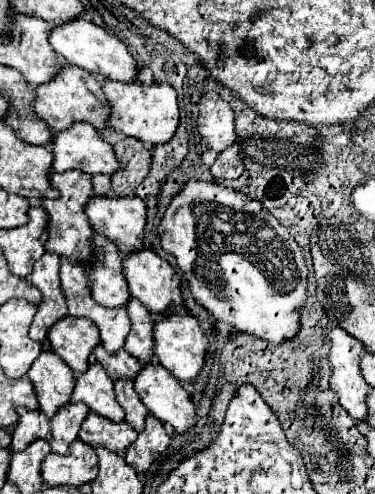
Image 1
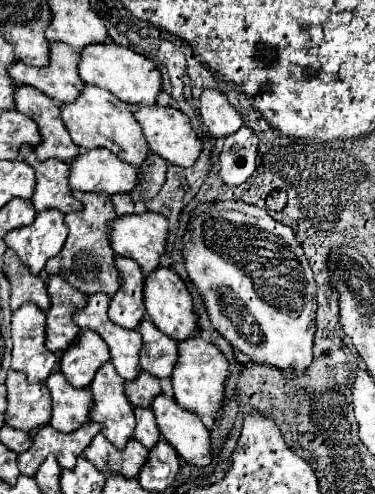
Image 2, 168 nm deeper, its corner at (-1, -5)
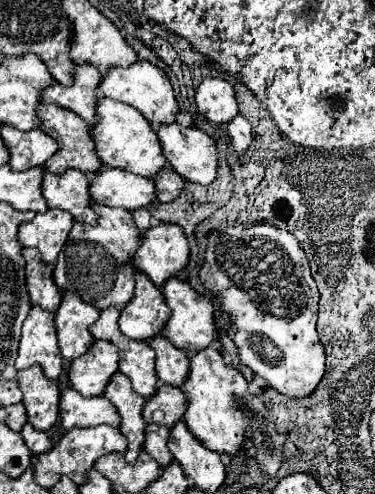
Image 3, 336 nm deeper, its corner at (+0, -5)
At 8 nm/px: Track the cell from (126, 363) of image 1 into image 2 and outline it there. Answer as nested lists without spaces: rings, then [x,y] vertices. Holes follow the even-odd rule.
[[[140,372],[140,376],[138,376],[138,380],[134,380],[134,384],[126,384],[126,396],[132,402],[132,406],[150,408],[152,400],[160,394],[162,394],[160,380],[146,372]]]

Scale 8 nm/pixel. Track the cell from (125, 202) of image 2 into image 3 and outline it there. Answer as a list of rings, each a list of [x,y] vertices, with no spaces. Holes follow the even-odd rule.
[[[137,208],[137,212],[131,212],[131,216],[133,216],[133,220],[135,220],[135,224],[137,224],[137,228],[139,228],[141,232],[145,232],[145,228],[151,226],[151,224],[149,224],[151,214],[149,214],[147,208]]]

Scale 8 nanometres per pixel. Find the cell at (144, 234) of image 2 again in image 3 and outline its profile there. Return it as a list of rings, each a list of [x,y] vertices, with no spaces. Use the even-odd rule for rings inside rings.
[[[165,224],[147,228],[141,236],[137,252],[131,256],[135,270],[143,272],[161,286],[177,270],[181,270],[189,260],[189,244],[183,230],[177,224]]]

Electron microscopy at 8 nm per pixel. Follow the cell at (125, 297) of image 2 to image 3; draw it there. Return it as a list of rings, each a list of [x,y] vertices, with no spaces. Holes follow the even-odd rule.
[[[135,272],[135,296],[119,316],[121,332],[133,340],[149,340],[161,332],[167,318],[169,308],[161,290],[143,272]]]

